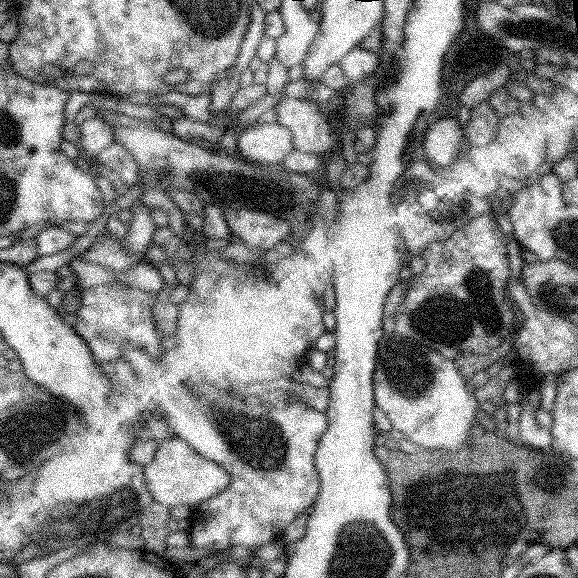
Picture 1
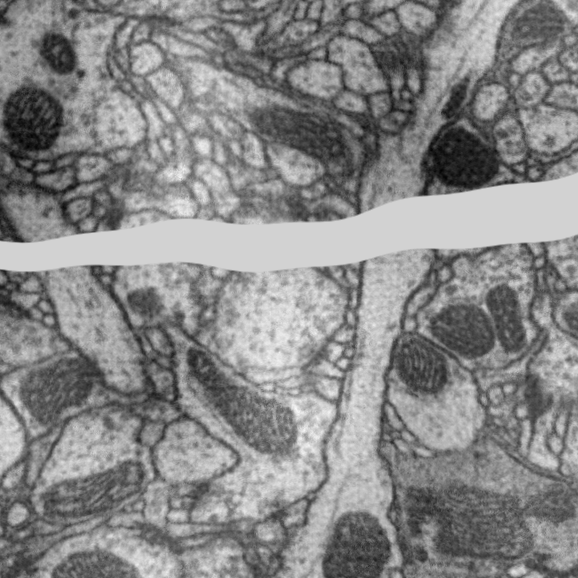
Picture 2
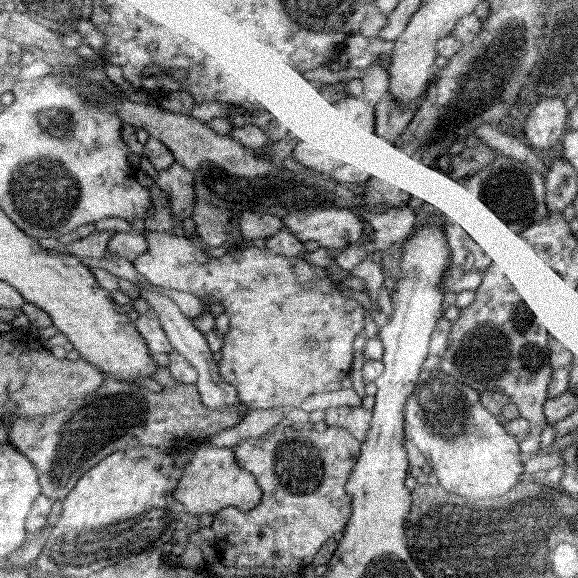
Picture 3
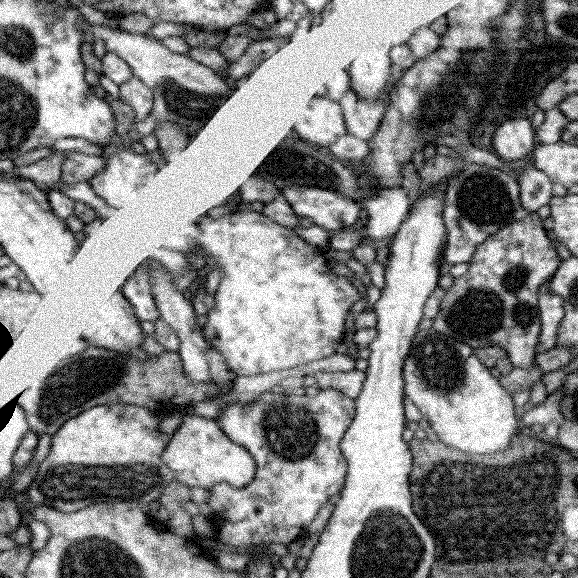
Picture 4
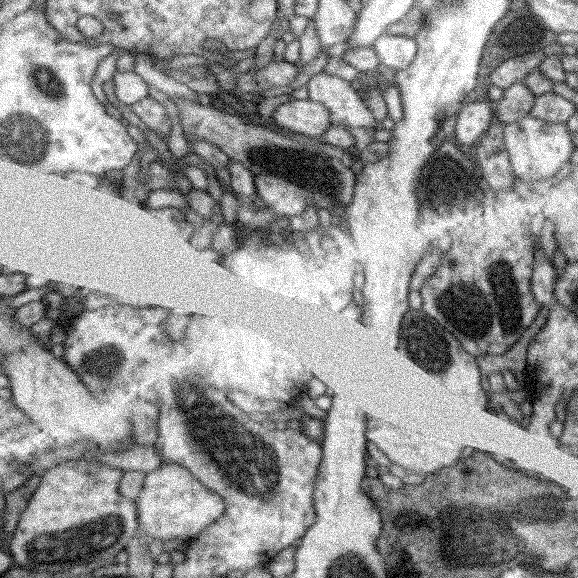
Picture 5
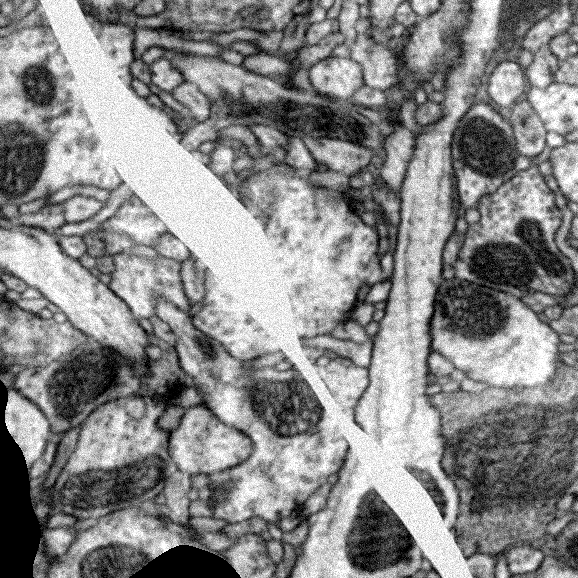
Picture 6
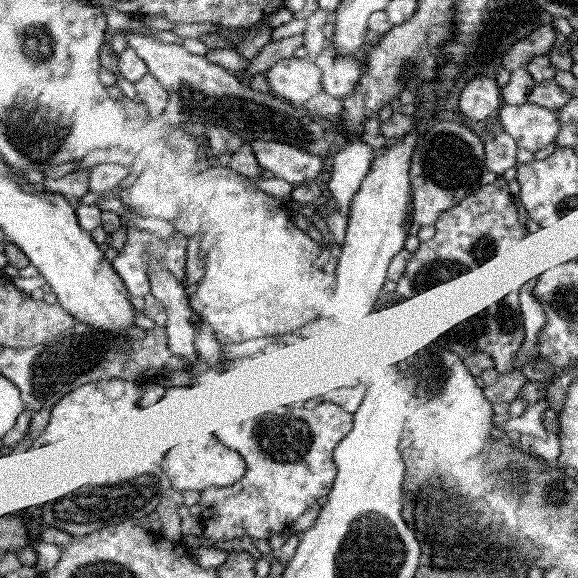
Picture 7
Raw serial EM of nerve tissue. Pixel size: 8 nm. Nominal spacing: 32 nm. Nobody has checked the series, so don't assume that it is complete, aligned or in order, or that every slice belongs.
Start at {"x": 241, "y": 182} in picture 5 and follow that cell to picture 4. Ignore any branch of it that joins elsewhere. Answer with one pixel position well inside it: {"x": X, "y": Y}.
{"x": 279, "y": 211}

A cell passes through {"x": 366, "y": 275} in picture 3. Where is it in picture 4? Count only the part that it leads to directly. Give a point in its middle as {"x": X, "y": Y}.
{"x": 362, "y": 254}

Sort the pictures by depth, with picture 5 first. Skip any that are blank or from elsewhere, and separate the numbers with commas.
5, 2, 1, 6, 7, 4, 3

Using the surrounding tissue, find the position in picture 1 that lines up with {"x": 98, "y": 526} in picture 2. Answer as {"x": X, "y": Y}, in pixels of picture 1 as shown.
{"x": 97, "y": 548}

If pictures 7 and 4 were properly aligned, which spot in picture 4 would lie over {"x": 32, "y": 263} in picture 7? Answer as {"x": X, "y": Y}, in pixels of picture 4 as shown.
{"x": 6, "y": 252}

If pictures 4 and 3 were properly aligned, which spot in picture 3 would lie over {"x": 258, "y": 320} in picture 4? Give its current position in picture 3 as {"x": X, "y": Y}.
{"x": 271, "y": 353}

